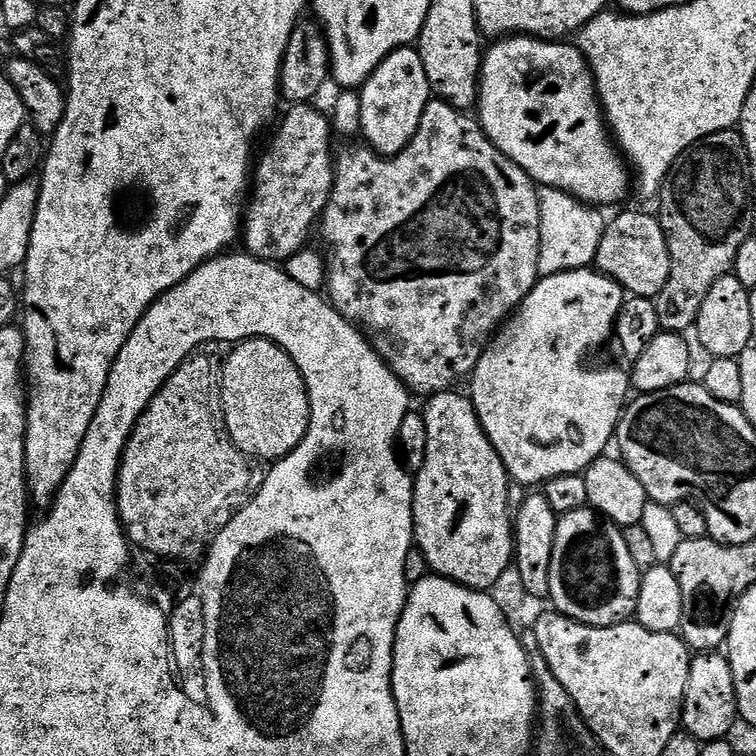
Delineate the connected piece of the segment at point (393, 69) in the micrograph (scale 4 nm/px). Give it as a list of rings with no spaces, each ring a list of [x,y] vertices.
[[[412,46],[390,53],[370,74],[359,94],[362,102],[359,135],[379,156],[397,156],[406,148],[422,122],[428,101],[433,99],[430,82],[426,82],[426,66],[422,66],[420,53]]]

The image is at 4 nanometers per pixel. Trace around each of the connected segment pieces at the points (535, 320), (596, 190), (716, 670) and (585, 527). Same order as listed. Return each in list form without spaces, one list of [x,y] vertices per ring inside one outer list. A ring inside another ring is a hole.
[[[595,267],[580,268],[569,272],[554,274],[553,276],[537,280],[534,290],[520,304],[520,307],[512,313],[510,319],[492,337],[489,345],[485,348],[482,358],[472,371],[471,383],[476,383],[476,396],[471,397],[471,402],[476,408],[478,418],[482,422],[485,434],[490,438],[494,450],[502,458],[504,468],[509,477],[525,486],[543,486],[547,480],[558,478],[562,474],[580,474],[585,468],[589,468],[595,460],[600,459],[609,451],[616,435],[616,427],[620,424],[620,416],[629,403],[630,376],[627,371],[620,368],[587,368],[584,359],[591,354],[592,348],[600,348],[607,342],[608,336],[613,335],[616,319],[620,308],[624,305],[626,293],[618,282],[614,282],[608,276],[596,271]]]
[[[505,36],[497,39],[492,49],[483,53],[480,61],[480,99],[478,101],[478,119],[484,135],[506,158],[510,158],[517,166],[528,175],[537,185],[546,188],[557,188],[581,203],[591,206],[603,206],[602,204],[616,204],[628,192],[628,180],[630,184],[630,168],[626,163],[619,147],[614,143],[610,135],[610,129],[604,118],[604,110],[600,107],[600,101],[596,95],[596,79],[592,77],[592,70],[588,66],[588,60],[580,53],[579,47],[572,42],[553,42],[550,40],[537,40],[535,36]]]
[[[719,651],[693,655],[684,695],[683,731],[701,742],[723,740],[737,718],[734,674],[727,655],[721,654]]]
[[[591,507],[579,508],[570,514],[559,517],[556,521],[556,533],[554,534],[554,554],[550,558],[550,590],[547,599],[552,600],[551,607],[555,611],[560,612],[567,620],[577,620],[579,624],[587,624],[590,628],[605,628],[606,626],[614,626],[615,624],[623,624],[631,621],[636,614],[638,606],[638,590],[640,589],[641,570],[638,566],[634,566],[634,562],[630,559],[630,550],[626,547],[626,538],[623,531],[616,525],[604,519],[598,512],[593,512]]]

